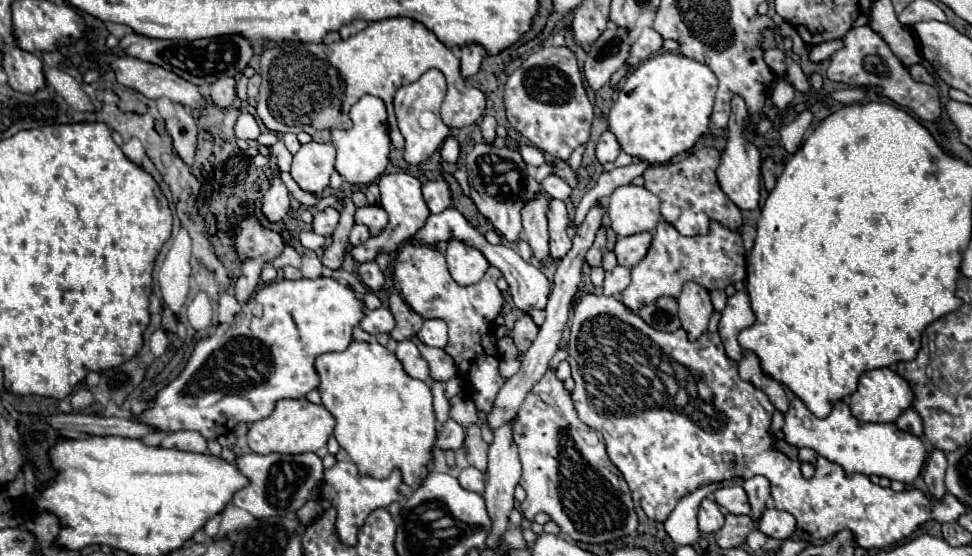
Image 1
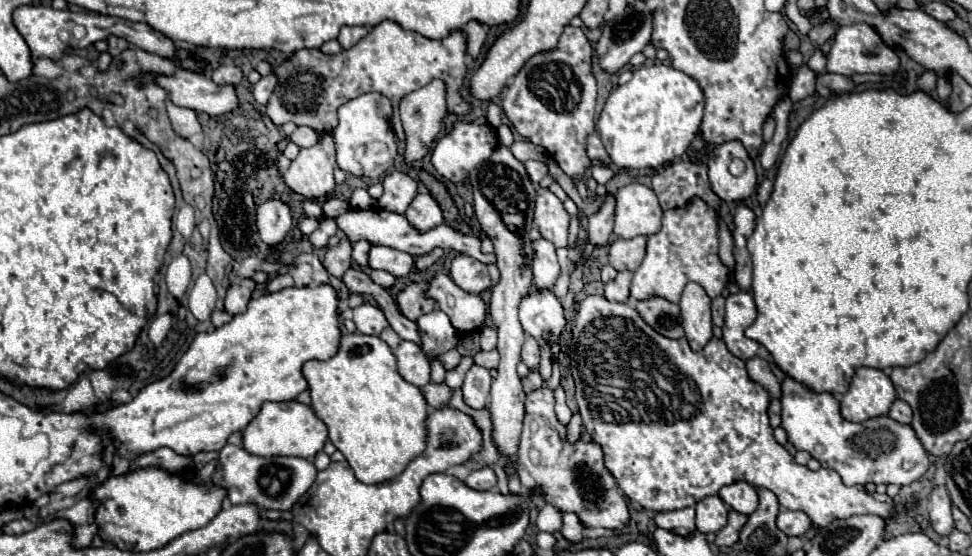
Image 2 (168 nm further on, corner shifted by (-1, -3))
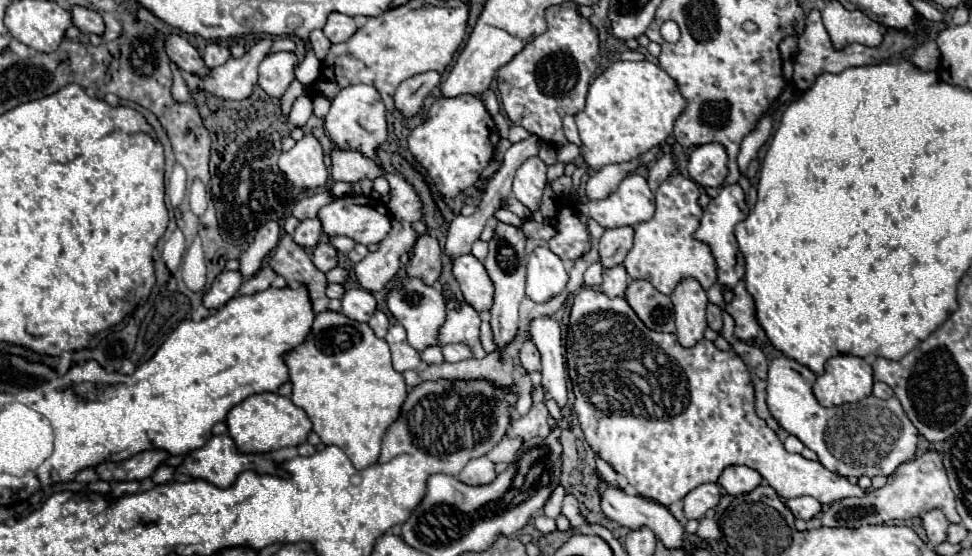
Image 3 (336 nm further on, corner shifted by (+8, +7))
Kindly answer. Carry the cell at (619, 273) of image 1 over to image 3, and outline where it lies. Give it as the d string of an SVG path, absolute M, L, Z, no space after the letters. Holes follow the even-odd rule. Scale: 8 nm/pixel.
M615 266L615 268L607 268L603 272L603 284L599 286L599 290L609 296L609 298L617 298L623 296L629 284L629 276L625 272L623 266Z

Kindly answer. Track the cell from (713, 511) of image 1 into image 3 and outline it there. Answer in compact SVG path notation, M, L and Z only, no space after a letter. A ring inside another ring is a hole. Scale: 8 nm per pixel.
M709 482L709 484L697 486L685 496L685 518L687 520L703 518L709 508L715 508L719 504L719 498L721 498L721 492L717 484Z

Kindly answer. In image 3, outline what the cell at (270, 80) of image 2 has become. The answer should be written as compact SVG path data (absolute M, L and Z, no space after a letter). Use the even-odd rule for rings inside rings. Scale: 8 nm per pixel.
M275 52L269 54L259 66L259 86L275 98L281 98L289 84L295 80L297 66L295 52Z

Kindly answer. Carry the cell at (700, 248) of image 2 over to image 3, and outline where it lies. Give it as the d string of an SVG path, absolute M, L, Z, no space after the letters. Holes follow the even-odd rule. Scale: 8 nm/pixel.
M681 174L669 176L657 188L655 216L635 226L635 242L623 262L627 274L633 280L649 280L663 294L671 294L675 286L685 278L695 278L703 286L703 290L709 290L709 286L717 280L717 268L711 250L699 240L693 240L693 232L697 230L703 214L701 206L697 204L699 194L699 186Z

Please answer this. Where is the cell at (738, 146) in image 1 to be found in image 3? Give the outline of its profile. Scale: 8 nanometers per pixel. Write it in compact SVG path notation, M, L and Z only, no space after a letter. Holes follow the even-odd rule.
M721 144L697 146L687 162L687 172L699 186L721 186L727 176L727 154Z

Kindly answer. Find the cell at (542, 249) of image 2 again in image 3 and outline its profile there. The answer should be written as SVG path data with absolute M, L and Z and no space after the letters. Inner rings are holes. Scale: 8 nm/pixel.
M537 246L527 264L527 296L533 302L549 302L567 286L567 272L557 254L547 246Z

